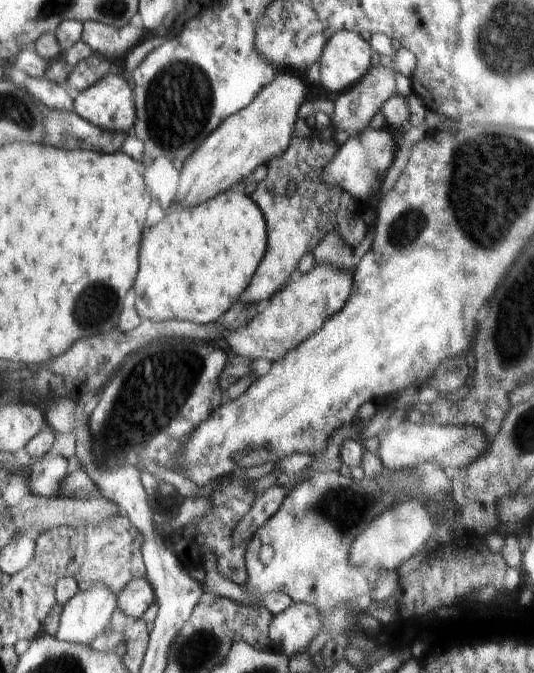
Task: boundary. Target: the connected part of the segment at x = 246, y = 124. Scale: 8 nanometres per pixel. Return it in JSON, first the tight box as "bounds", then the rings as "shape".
{"bounds":[173,70,309,204],"shape":[[[278,70],[274,80],[237,114],[226,118],[183,163],[179,188],[173,202],[196,204],[232,189],[242,178],[251,178],[259,165],[266,165],[274,156],[283,154],[295,132],[300,106],[306,101],[309,83],[304,75]]]}

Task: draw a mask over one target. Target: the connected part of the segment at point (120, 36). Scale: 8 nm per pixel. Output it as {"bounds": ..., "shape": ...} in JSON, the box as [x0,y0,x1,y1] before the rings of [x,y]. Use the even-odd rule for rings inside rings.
{"bounds":[81,21,148,60],"shape":[[[86,21],[83,24],[81,41],[87,44],[92,52],[100,55],[106,54],[110,60],[123,56],[123,58],[138,43],[148,37],[146,31],[140,30],[130,24],[123,28],[113,28],[97,21]]]}

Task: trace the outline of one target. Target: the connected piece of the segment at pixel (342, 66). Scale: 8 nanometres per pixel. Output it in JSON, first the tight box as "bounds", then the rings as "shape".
{"bounds":[319,30,372,92],"shape":[[[346,30],[334,34],[319,61],[319,82],[332,92],[345,92],[369,72],[371,54],[372,48],[364,36]]]}

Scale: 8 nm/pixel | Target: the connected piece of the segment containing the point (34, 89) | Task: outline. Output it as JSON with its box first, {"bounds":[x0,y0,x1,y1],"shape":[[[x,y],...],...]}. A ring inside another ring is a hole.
{"bounds":[24,77,73,111],"shape":[[[30,77],[24,80],[24,90],[51,110],[72,111],[73,100],[60,85],[47,80],[45,77]]]}

